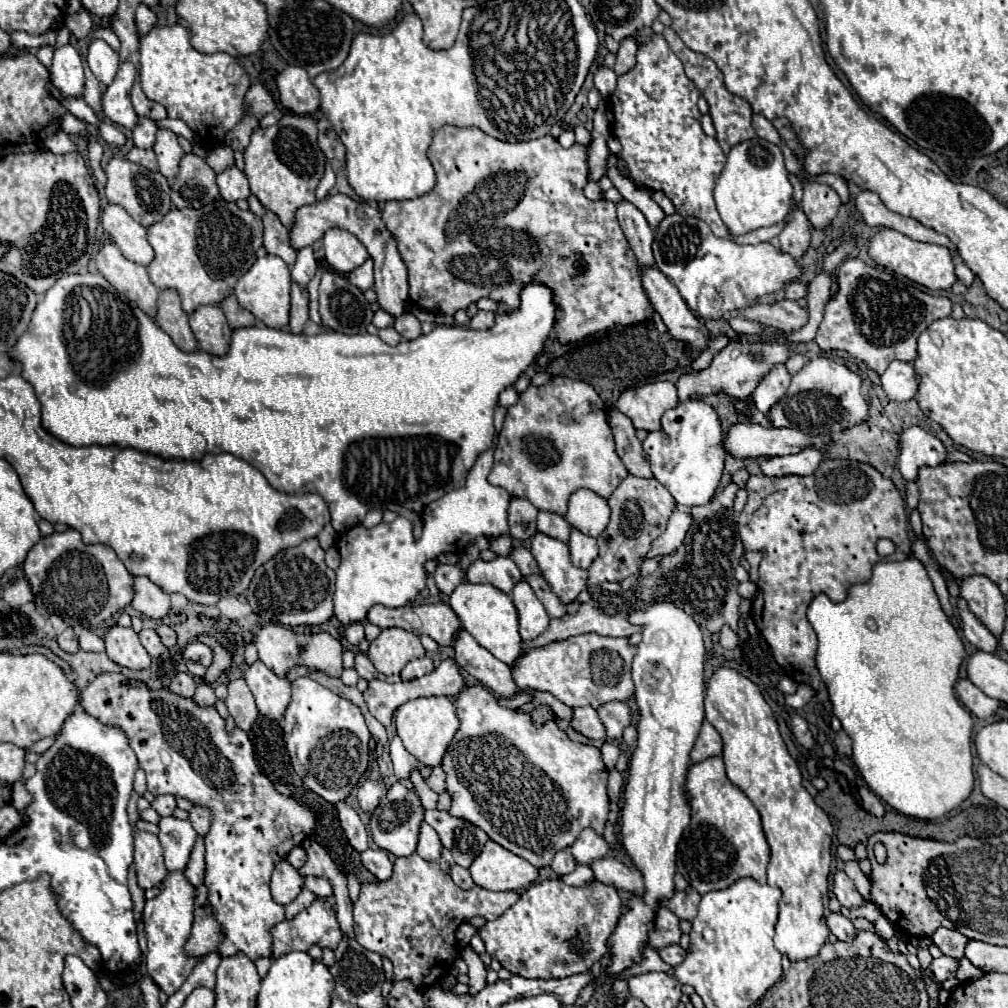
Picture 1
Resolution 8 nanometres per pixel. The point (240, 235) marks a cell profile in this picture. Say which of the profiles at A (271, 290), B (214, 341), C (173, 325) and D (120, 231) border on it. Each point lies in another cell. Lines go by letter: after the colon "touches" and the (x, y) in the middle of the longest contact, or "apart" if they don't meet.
A: touches (243, 274)
B: touches (204, 304)
C: touches (179, 298)
D: touches (150, 245)

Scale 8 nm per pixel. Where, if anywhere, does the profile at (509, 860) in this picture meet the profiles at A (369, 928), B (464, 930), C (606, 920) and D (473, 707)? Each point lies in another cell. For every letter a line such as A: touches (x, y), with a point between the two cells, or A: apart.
A: touches (494, 890)
B: apart
C: touches (528, 886)
D: touches (513, 853)

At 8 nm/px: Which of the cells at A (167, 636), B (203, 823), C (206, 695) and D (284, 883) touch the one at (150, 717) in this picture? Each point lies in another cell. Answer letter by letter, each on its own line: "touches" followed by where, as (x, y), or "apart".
A: apart
B: touches (210, 816)
C: touches (200, 704)
D: touches (269, 884)

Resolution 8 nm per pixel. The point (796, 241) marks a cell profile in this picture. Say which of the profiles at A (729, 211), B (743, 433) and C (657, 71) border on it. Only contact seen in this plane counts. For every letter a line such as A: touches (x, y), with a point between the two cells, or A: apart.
A: touches (789, 209)
B: apart
C: touches (782, 230)

